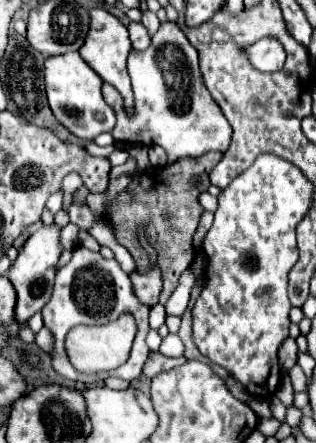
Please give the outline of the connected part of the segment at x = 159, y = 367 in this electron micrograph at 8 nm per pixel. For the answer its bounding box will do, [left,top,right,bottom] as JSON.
[144,351,186,379]

